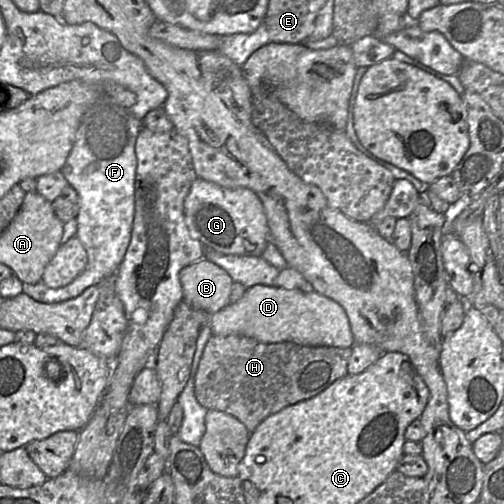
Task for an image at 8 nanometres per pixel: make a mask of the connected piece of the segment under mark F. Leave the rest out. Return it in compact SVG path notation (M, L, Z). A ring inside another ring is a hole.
M98 101L84 114L77 129L72 149L60 170L68 183L76 190L79 199L79 211L76 218L70 219L63 224L61 243L77 235L87 252L87 265L66 286L50 288L42 281L37 283L24 283L22 293L39 302L62 302L80 295L86 288L97 285L104 278L116 274L131 239L135 211L134 198L137 167L135 143L142 127L142 120L134 117L127 108L112 101Z

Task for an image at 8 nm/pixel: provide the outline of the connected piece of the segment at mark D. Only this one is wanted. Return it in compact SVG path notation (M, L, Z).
M256 284L242 298L211 315L212 334L241 335L262 343L291 341L306 346L346 348L355 344L348 316L336 301L316 291L286 289L276 285Z

